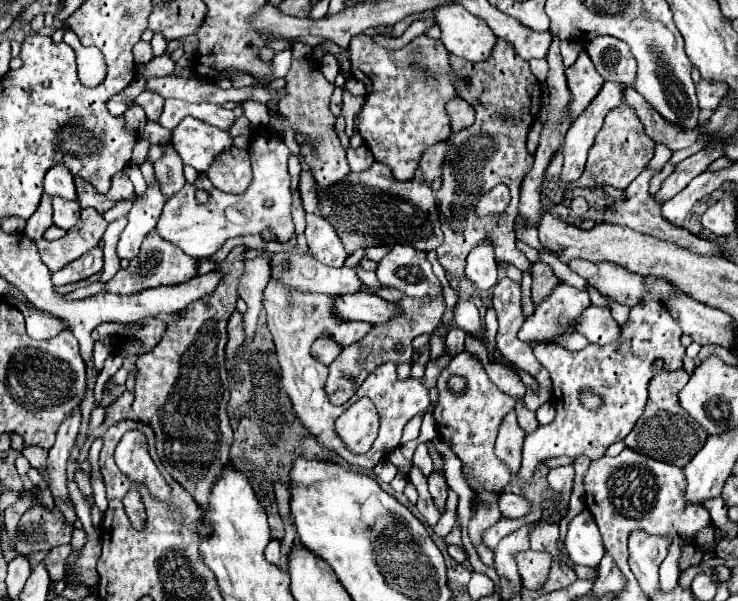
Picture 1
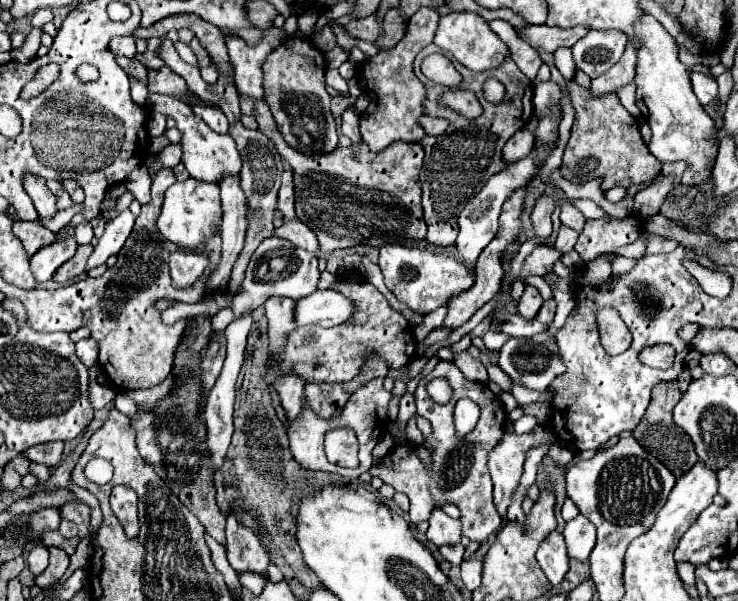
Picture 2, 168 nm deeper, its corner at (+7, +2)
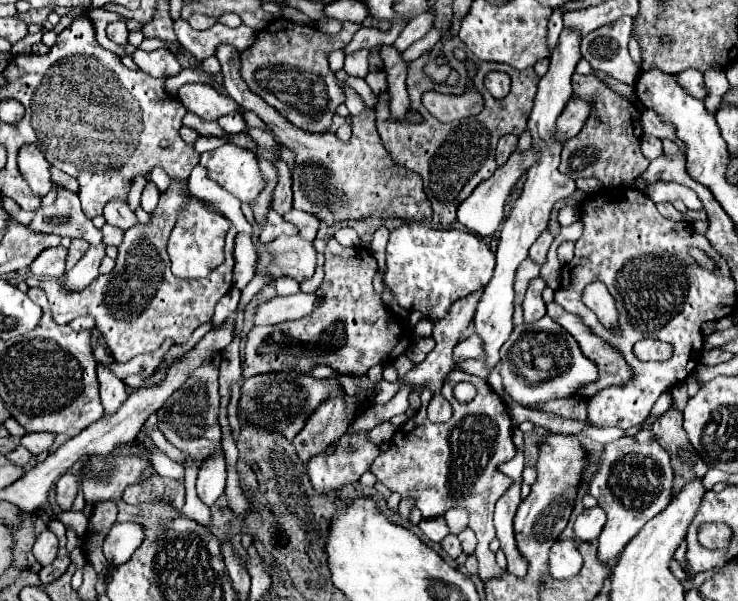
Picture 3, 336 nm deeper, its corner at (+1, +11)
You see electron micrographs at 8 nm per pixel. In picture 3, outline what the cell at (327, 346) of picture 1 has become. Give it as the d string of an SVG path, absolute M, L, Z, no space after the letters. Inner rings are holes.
M334 238L326 242L326 264L324 264L324 280L316 292L320 292L320 306L300 318L300 320L288 320L280 322L274 326L258 326L252 328L246 336L246 346L244 346L244 378L264 374L264 372L280 372L280 370L294 370L308 374L308 370L316 364L330 366L332 370L348 376L362 376L368 372L368 368L376 364L392 364L400 354L406 352L410 346L410 338L404 332L404 328L388 314L384 308L380 296L372 288L372 276L376 274L376 260L370 254L368 248L358 246L358 248L344 248L340 246Z

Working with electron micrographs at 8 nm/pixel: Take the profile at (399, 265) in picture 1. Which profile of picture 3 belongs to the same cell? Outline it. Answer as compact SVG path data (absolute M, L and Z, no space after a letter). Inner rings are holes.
M408 222L390 232L384 284L394 294L400 308L420 312L426 320L436 322L446 316L456 300L484 288L492 278L494 264L494 252L472 232L436 230L424 222Z

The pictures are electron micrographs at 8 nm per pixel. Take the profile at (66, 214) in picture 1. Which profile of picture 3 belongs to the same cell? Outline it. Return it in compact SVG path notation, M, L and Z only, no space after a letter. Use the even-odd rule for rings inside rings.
M24 144L18 150L18 168L20 168L24 180L28 182L28 186L36 194L46 196L52 190L50 172L48 172L50 164L36 144Z

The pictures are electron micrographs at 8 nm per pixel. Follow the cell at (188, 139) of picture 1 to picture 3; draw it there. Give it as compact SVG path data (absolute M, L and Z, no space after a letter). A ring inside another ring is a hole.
M224 144L214 152L204 152L200 164L208 170L208 176L212 180L216 180L242 204L256 200L266 186L258 168L256 154L234 144Z

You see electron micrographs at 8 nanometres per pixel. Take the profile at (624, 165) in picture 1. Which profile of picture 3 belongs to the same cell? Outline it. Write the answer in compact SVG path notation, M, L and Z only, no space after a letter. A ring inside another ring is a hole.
M572 76L574 96L592 100L592 114L586 120L586 126L564 142L560 172L570 178L598 178L606 188L630 186L638 176L642 176L650 164L648 158L640 152L640 110L630 104L626 98L614 94L606 88L596 76Z

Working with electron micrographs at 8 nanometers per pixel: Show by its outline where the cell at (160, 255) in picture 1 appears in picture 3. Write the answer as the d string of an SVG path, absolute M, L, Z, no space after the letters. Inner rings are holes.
M172 180L170 188L160 194L156 212L150 224L136 224L126 230L124 242L118 248L116 266L108 276L98 276L90 288L66 296L62 292L60 280L36 280L28 278L30 286L38 286L46 292L54 322L68 324L76 316L92 314L96 318L96 328L104 334L112 356L116 362L128 362L136 354L154 352L166 338L174 338L176 344L184 344L190 334L212 320L216 302L232 288L232 268L234 268L234 242L236 228L231 226L226 234L224 262L202 280L180 280L170 270L170 258L166 252L168 236L176 224L176 212L186 202L186 184Z

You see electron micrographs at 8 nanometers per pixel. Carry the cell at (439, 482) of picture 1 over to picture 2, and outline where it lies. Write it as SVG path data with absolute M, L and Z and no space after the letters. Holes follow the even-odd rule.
M440 507L430 513L430 519L428 519L428 521L430 521L430 527L428 527L428 531L426 531L426 537L428 537L436 547L452 545L452 543L458 543L458 541L460 541L460 535L462 535L460 521L448 517Z

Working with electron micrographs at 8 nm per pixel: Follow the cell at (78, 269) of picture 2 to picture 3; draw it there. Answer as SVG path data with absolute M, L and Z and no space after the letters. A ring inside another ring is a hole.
M72 240L70 248L68 248L68 258L66 258L66 270L70 270L88 250L90 244L86 244L84 240Z

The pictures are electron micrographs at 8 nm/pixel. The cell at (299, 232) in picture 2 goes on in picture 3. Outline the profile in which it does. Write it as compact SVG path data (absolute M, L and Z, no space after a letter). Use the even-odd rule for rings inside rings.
M274 210L266 212L266 224L262 228L262 234L258 236L258 240L262 244L268 244L272 240L276 240L278 236L294 236L298 230L296 226L292 226L290 222L286 222L282 216L278 216Z

